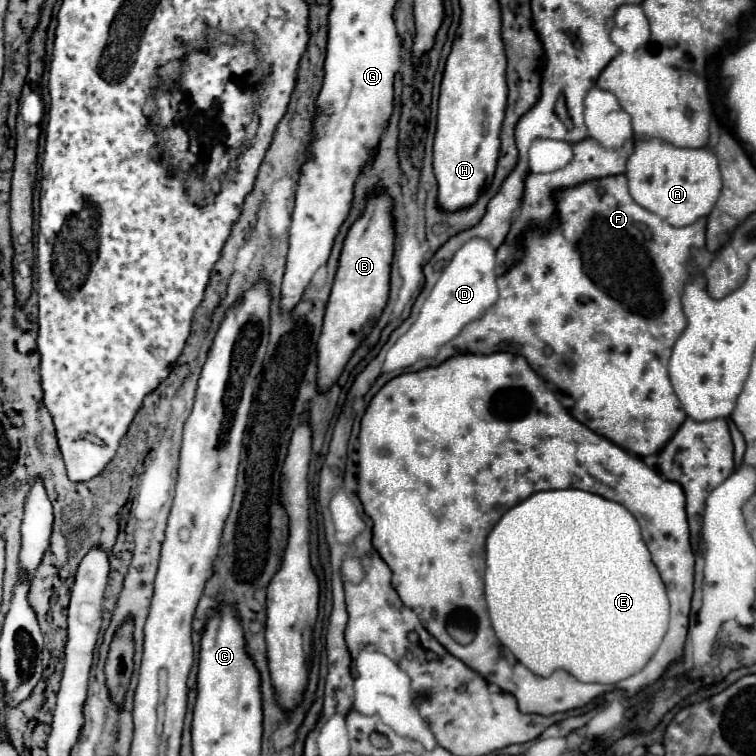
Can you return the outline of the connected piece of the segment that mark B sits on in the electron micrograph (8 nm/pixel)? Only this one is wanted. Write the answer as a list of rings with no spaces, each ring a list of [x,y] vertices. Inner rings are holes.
[[[377,195],[367,201],[363,217],[349,229],[331,297],[327,303],[321,337],[317,341],[317,391],[329,391],[359,343],[373,331],[389,297],[389,271],[393,261],[393,217],[391,197]]]

